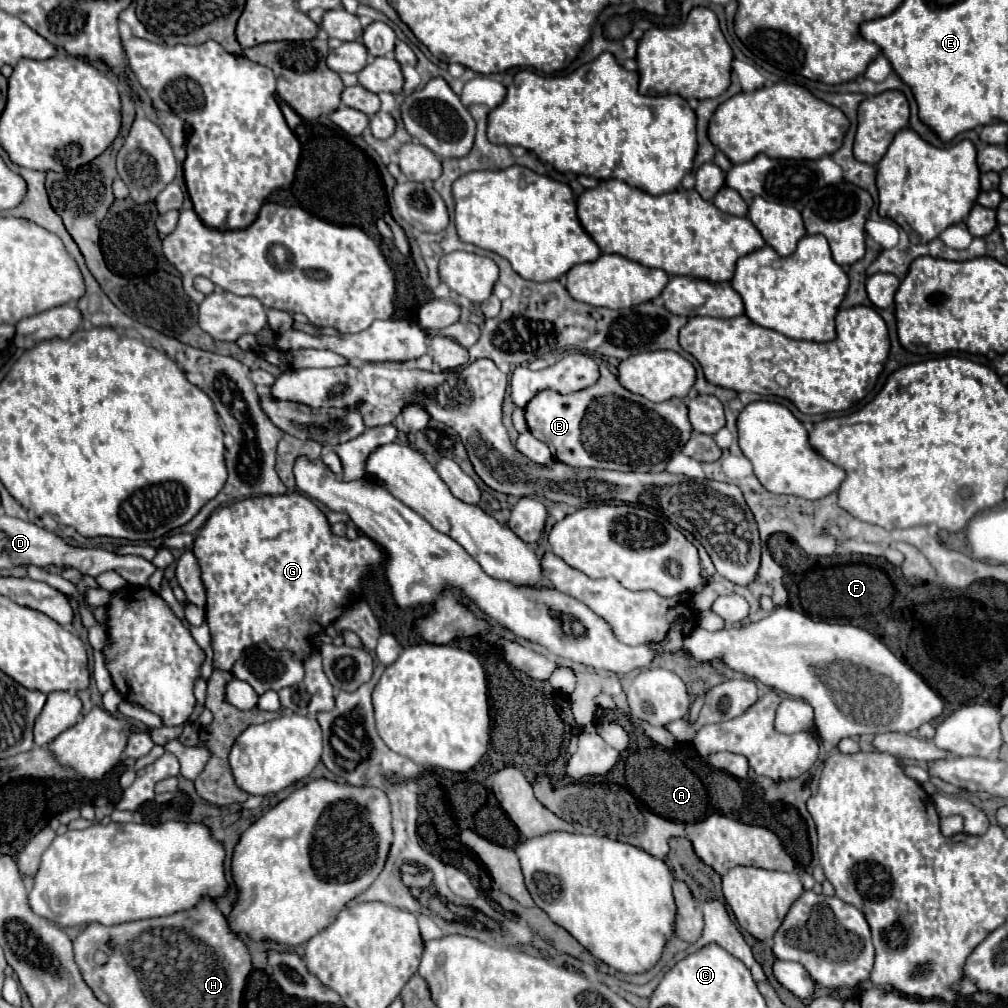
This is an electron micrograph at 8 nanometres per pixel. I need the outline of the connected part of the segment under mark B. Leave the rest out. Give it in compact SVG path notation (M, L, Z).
M601 364L601 378L583 392L561 396L539 392L527 408L525 418L535 438L545 442L557 462L573 468L605 468L619 472L661 472L667 460L681 452L693 428L689 410L681 398L661 404L625 390L617 376Z

